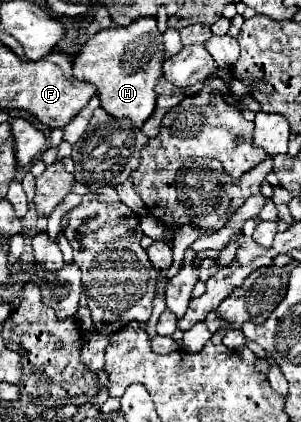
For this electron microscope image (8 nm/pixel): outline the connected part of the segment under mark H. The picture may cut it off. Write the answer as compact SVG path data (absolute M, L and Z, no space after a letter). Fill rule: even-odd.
M137 19L129 27L111 27L93 35L73 59L73 77L97 87L101 107L115 119L129 119L141 127L153 113L157 93L155 85L163 75L163 35L155 19Z

